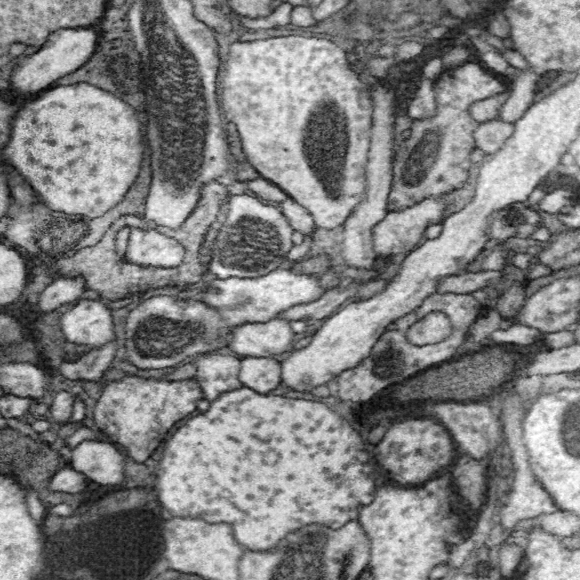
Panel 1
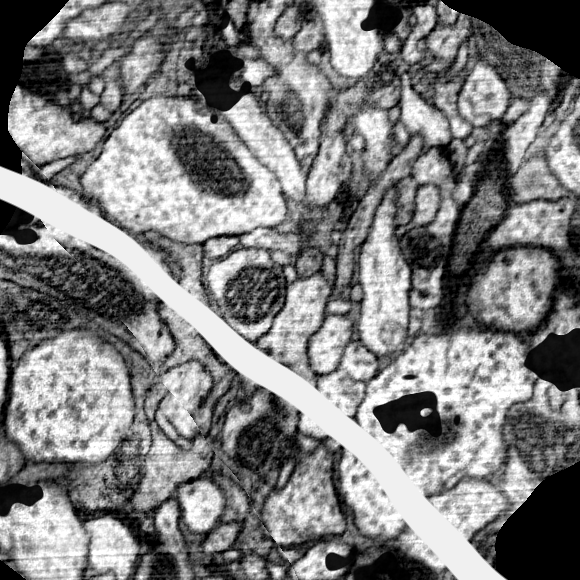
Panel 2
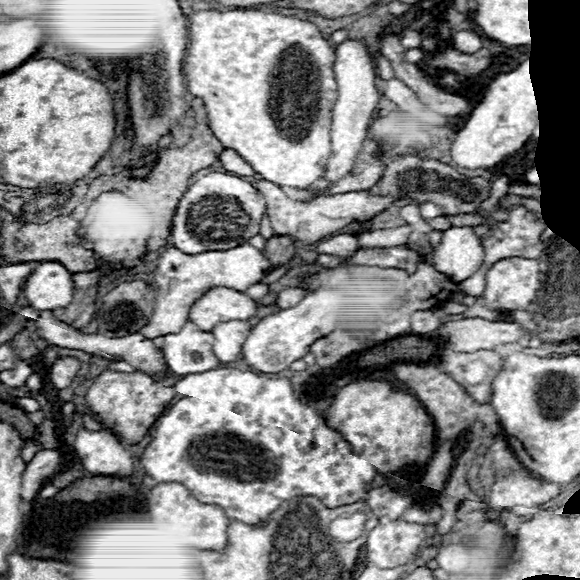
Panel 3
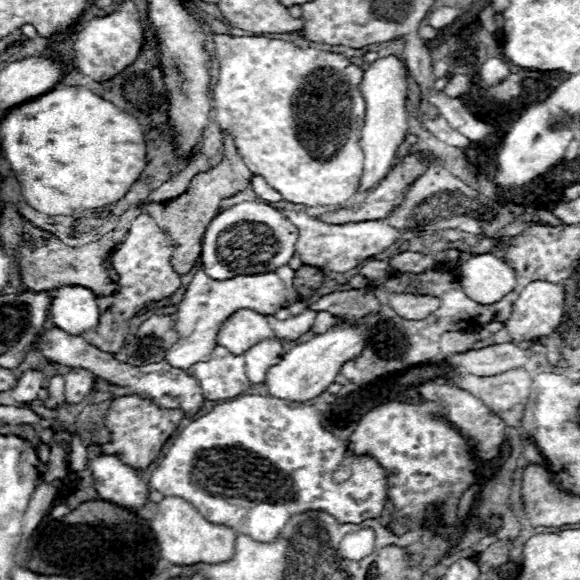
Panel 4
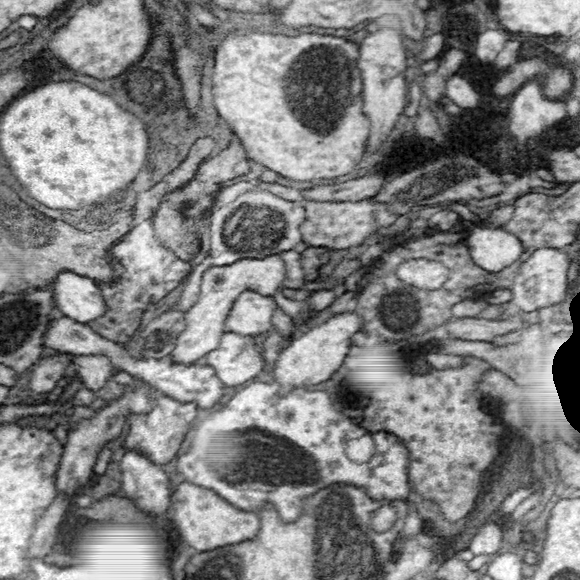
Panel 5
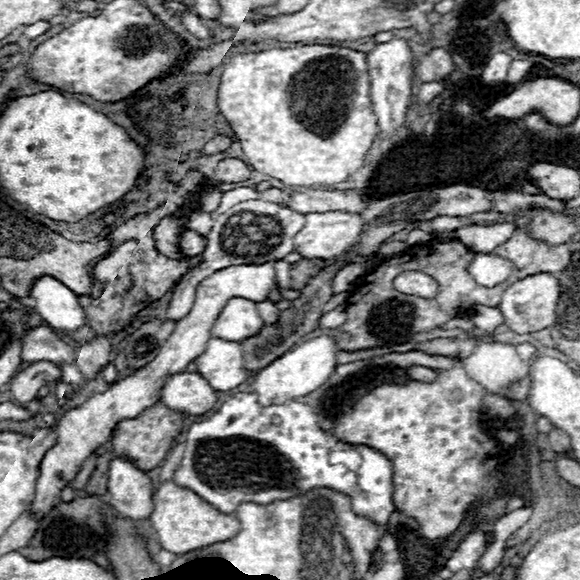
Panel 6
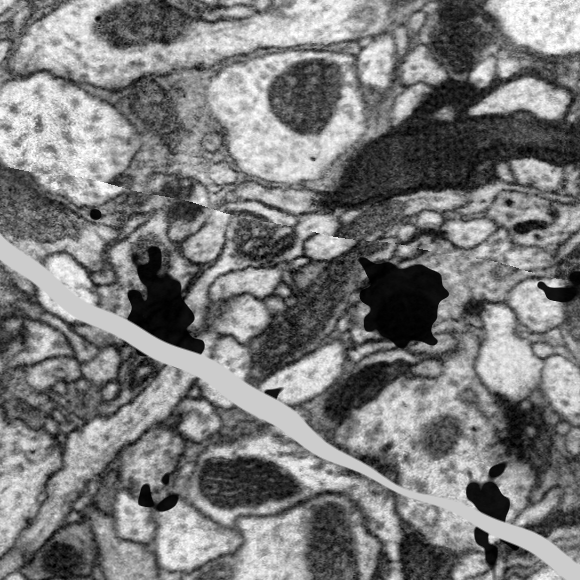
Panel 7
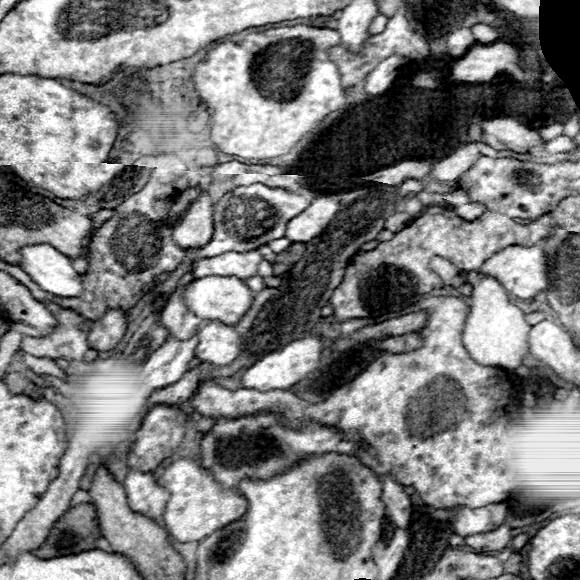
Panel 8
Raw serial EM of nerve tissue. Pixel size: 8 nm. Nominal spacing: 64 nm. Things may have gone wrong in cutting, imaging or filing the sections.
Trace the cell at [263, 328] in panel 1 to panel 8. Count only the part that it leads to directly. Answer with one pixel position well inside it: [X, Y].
[225, 298]

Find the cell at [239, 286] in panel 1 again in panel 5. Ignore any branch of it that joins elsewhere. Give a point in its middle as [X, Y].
[222, 285]

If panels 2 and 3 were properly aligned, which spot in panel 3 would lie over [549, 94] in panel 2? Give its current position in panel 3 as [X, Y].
[559, 333]

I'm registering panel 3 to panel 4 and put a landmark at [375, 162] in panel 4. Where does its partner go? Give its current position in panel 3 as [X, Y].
[345, 136]

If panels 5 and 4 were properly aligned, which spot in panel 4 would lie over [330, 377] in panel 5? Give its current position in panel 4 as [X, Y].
[315, 397]

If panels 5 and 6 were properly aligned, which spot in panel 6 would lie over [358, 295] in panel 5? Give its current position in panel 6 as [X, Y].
[352, 307]

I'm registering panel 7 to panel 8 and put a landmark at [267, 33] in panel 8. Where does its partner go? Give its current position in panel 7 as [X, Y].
[289, 57]

